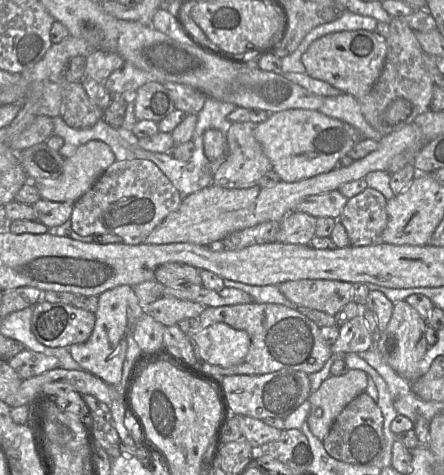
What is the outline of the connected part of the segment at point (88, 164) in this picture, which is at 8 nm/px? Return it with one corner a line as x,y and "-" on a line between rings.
91,140
79,146
73,155
65,159
63,172
57,180
33,183
42,199
75,203
115,161
115,156
106,143

